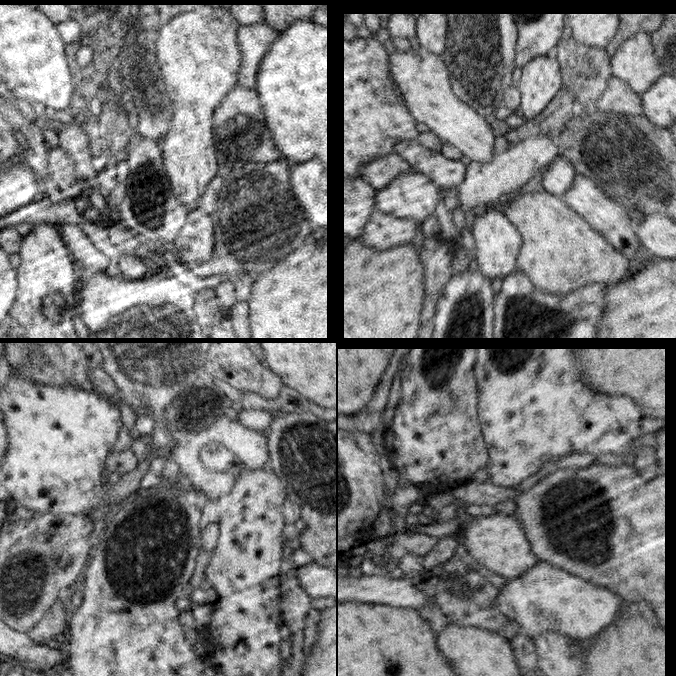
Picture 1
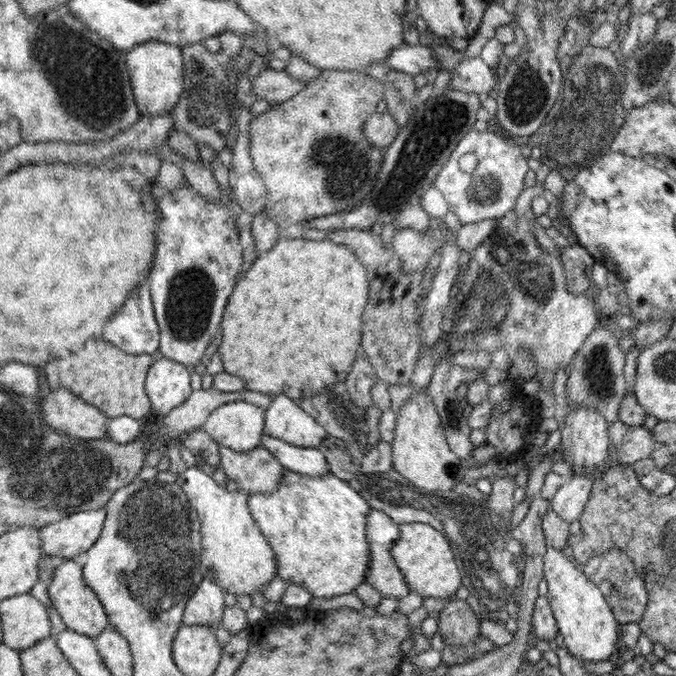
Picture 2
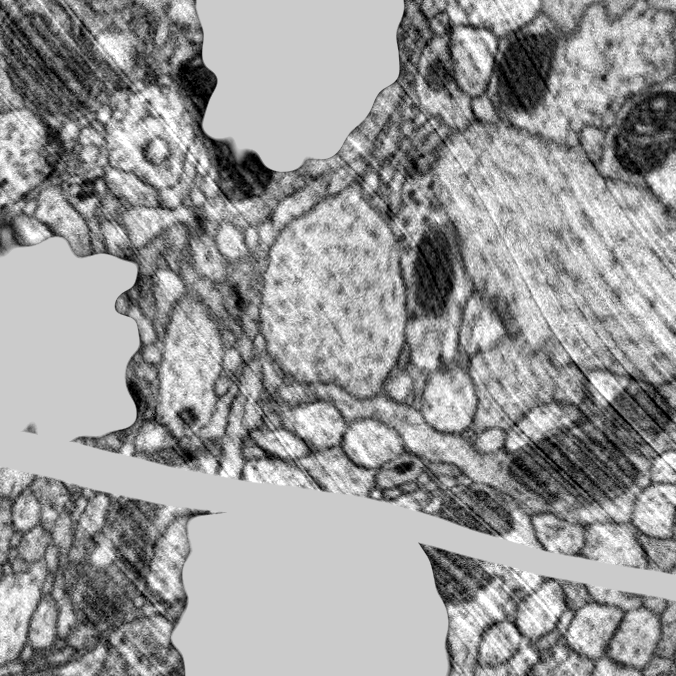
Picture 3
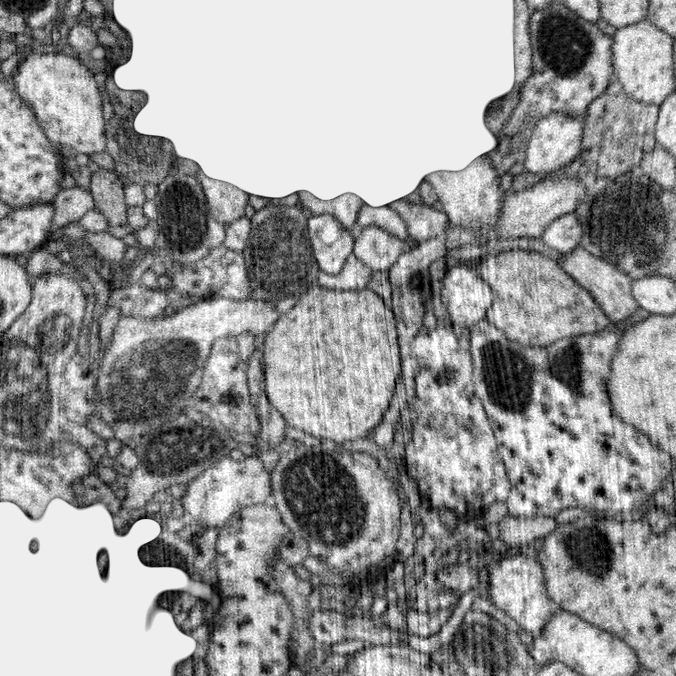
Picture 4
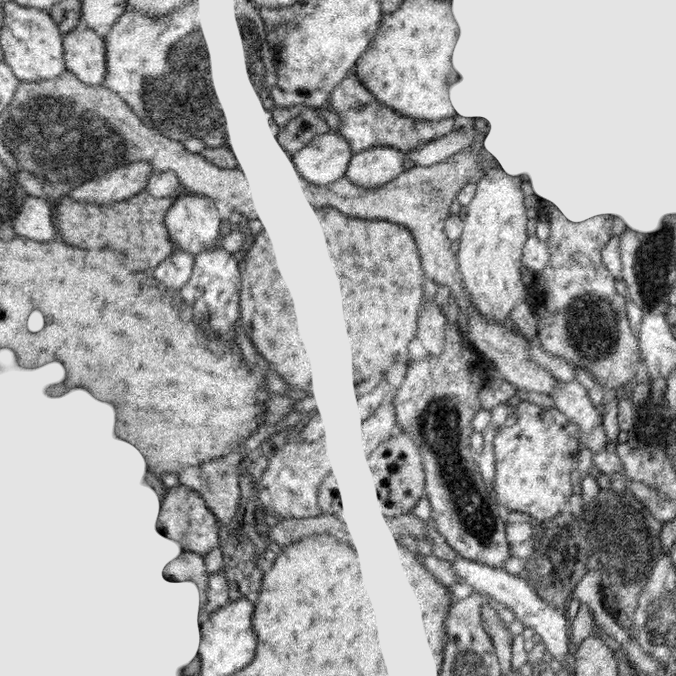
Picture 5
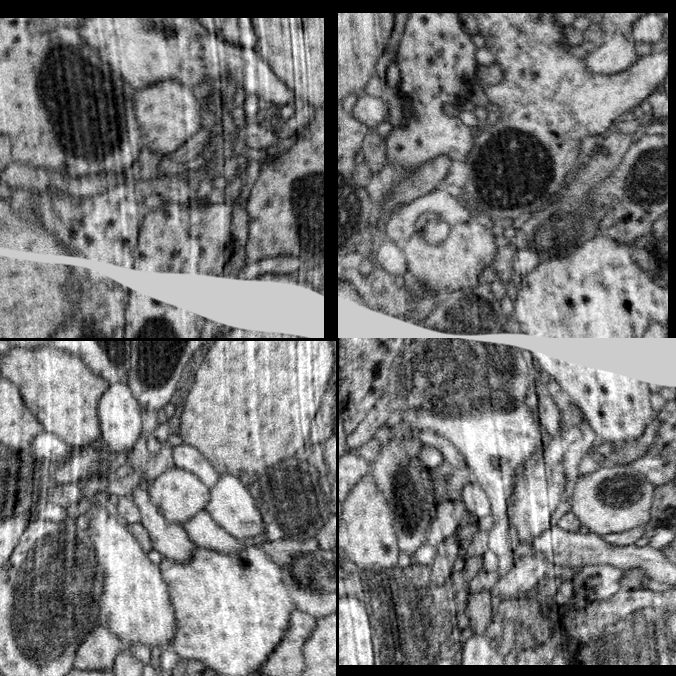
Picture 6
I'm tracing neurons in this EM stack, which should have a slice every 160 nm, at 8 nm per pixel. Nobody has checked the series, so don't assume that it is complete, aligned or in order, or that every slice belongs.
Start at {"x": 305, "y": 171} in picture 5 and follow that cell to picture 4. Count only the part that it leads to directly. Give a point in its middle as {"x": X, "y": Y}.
{"x": 378, "y": 250}

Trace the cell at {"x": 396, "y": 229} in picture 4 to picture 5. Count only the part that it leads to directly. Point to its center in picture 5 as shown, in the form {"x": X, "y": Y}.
{"x": 433, "y": 153}

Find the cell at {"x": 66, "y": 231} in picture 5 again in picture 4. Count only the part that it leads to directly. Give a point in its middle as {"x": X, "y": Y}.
{"x": 540, "y": 303}

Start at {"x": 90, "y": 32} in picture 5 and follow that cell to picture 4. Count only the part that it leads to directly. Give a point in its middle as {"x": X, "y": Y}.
{"x": 554, "y": 142}

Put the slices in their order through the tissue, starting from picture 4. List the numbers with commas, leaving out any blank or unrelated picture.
4, 1, 6, 2, 3, 5

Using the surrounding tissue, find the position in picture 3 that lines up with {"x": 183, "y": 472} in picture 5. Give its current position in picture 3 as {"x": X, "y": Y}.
{"x": 458, "y": 109}

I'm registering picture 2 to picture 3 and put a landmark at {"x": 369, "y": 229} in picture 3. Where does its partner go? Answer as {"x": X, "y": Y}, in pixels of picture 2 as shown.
{"x": 268, "y": 279}

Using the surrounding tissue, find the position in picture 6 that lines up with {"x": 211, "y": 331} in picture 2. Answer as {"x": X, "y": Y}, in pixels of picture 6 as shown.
{"x": 182, "y": 391}

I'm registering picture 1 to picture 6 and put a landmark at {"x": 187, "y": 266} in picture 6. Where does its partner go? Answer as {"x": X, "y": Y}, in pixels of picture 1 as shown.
{"x": 417, "y": 423}

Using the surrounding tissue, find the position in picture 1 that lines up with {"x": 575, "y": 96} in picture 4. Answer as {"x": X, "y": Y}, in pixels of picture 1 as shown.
{"x": 549, "y": 47}

